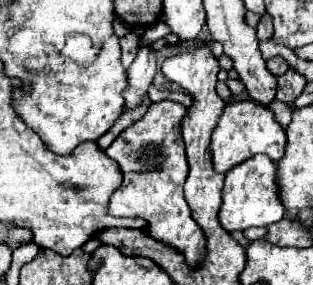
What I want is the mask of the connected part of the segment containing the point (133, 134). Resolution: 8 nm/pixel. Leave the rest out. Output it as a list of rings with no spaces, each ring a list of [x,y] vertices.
[[[175,101],[153,103],[145,117],[125,129],[105,151],[109,159],[119,165],[123,175],[121,187],[111,195],[109,213],[119,217],[141,217],[147,221],[147,231],[157,241],[175,247],[185,255],[191,267],[197,267],[205,257],[203,229],[191,217],[191,209],[183,197],[183,183],[187,179],[187,159],[181,135],[181,121],[187,107]]]

